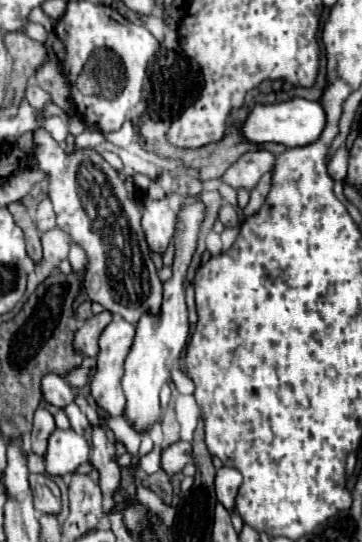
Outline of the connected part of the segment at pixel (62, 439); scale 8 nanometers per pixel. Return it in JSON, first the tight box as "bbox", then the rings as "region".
{"bbox":[45,428,91,476],"region":[[[57,428],[49,438],[49,448],[45,452],[47,474],[51,476],[65,476],[75,472],[81,464],[89,460],[91,446],[89,442],[77,434],[75,430],[61,430]]]}

